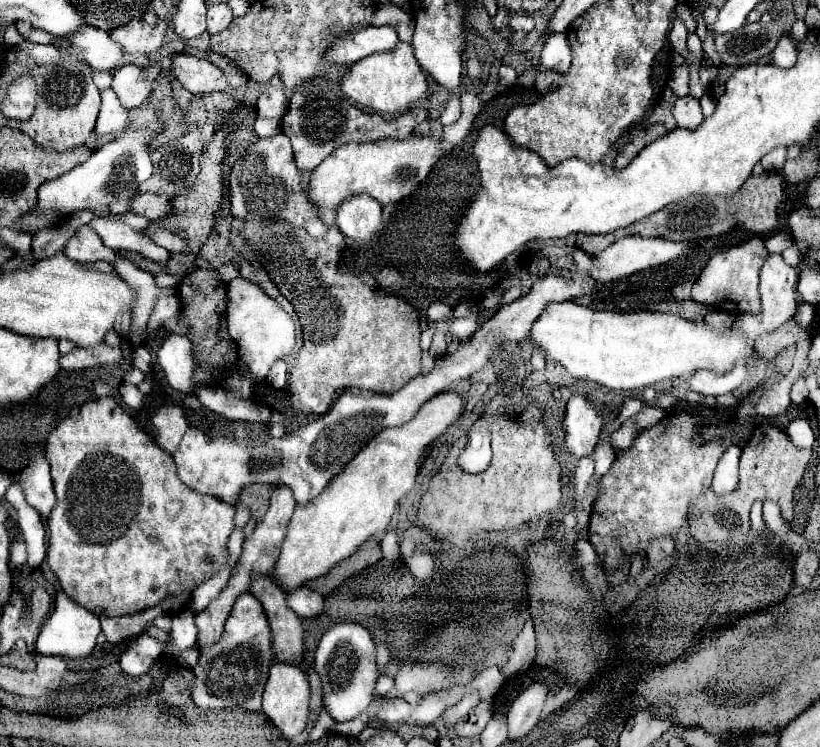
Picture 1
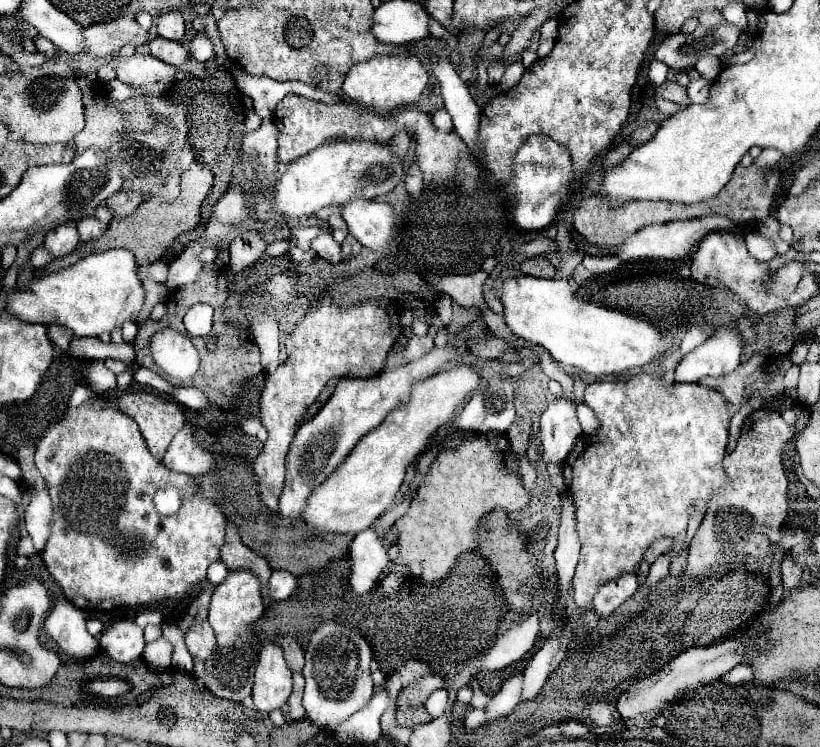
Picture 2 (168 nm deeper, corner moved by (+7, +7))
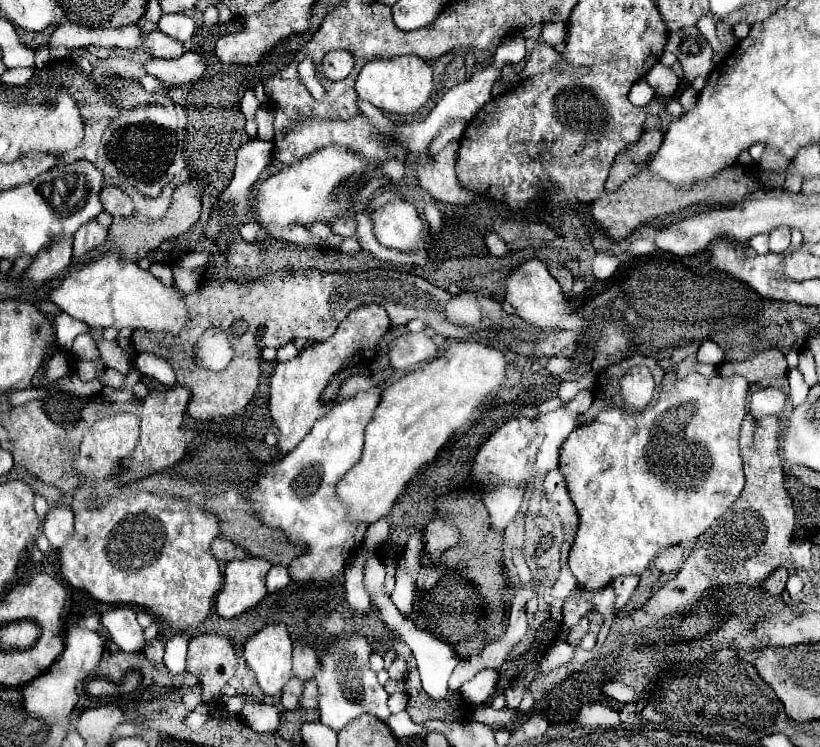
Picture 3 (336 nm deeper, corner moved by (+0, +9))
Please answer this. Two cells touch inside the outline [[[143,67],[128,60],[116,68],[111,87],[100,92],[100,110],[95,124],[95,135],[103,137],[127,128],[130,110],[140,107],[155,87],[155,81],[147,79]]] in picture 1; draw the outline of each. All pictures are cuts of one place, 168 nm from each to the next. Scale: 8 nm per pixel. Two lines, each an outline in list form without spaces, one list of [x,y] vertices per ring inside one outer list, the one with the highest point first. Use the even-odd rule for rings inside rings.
[[[127,60],[113,73],[110,89],[128,110],[140,107],[155,87],[155,81],[147,79],[143,71],[143,67],[137,67]]]
[[[107,87],[100,92],[100,110],[95,124],[95,135],[103,137],[119,132],[127,128],[130,119],[130,110],[117,98],[113,89]]]

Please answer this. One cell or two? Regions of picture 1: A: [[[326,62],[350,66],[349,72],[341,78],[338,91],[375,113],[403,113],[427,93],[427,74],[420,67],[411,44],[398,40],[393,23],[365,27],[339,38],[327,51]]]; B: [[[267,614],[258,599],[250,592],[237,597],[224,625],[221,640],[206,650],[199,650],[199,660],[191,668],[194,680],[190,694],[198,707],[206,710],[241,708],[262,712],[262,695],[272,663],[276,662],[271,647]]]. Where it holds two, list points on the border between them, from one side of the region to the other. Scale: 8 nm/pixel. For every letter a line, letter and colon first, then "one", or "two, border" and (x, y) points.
A: two, border (398, 40), (396, 45), (389, 50), (375, 52), (360, 58), (350, 66)
B: one

